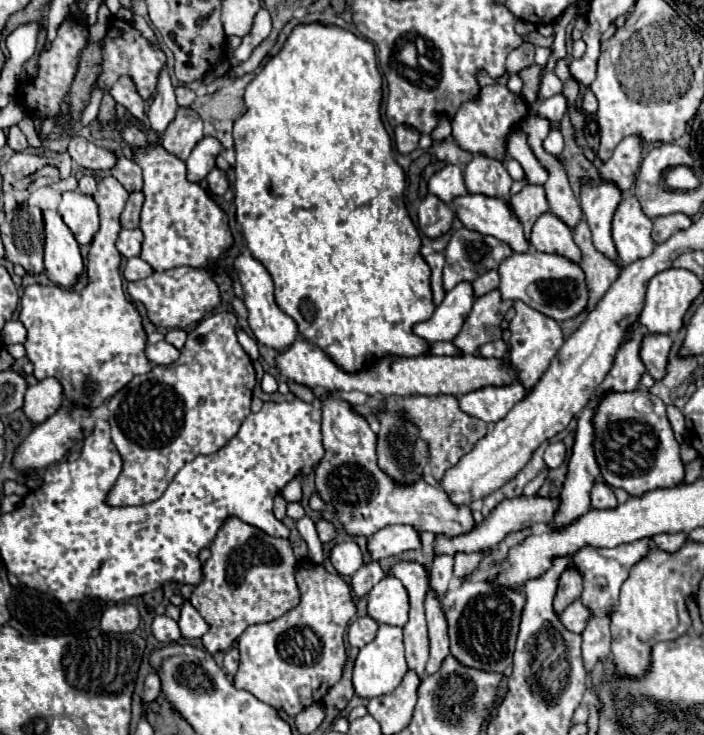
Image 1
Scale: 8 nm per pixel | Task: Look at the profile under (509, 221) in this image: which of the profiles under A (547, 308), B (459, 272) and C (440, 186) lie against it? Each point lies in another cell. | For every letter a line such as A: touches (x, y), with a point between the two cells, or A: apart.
A: touches (522, 252)
B: touches (491, 236)
C: touches (457, 196)

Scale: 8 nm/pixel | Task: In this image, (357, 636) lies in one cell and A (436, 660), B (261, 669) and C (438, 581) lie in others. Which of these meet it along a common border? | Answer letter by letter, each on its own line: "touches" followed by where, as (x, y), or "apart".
A: apart
B: touches (348, 625)
C: apart

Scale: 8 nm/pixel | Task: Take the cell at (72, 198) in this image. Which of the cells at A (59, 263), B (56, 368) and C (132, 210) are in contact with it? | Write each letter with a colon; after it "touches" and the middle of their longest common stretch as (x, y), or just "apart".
A: touches (68, 227)
B: touches (98, 219)
C: apart

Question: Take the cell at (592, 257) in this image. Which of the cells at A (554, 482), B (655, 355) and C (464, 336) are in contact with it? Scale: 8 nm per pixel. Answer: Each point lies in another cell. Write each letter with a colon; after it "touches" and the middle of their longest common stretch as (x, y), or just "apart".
A: apart
B: apart
C: apart

